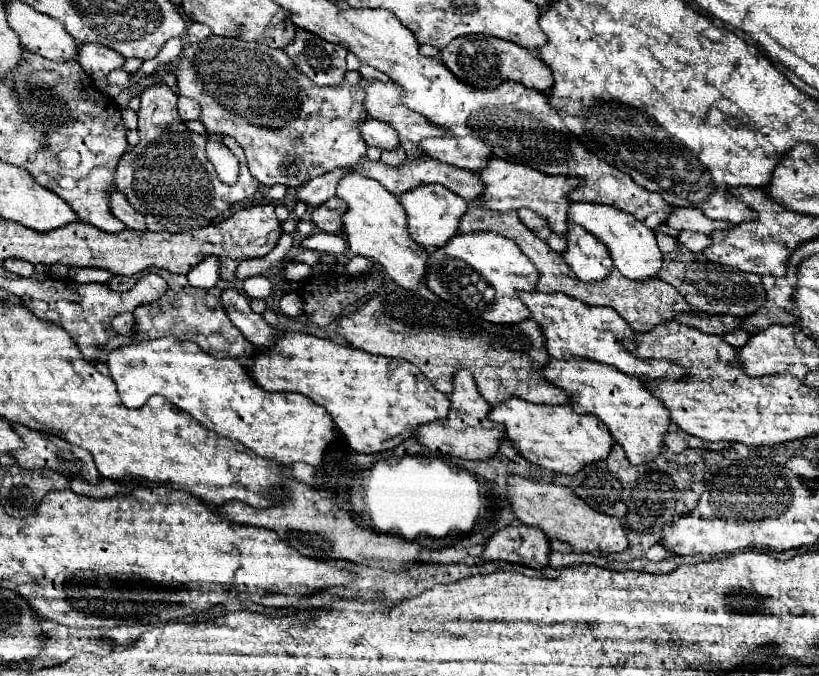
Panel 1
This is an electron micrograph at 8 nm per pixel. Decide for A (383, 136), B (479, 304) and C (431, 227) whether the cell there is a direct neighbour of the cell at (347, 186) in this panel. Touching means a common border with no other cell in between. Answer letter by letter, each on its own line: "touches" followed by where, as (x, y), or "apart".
A: apart
B: touches (425, 266)
C: touches (406, 225)

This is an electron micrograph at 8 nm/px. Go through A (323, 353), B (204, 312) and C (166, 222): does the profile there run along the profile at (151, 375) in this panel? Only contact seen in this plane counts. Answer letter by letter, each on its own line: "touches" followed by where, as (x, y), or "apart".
A: touches (292, 392)
B: touches (191, 342)
C: apart

